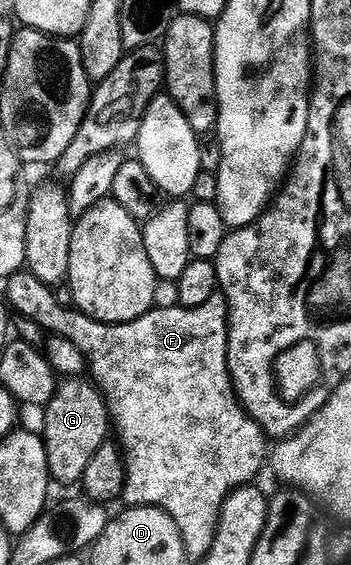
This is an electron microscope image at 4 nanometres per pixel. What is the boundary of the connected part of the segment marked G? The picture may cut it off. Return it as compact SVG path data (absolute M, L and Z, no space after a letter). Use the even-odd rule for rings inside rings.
M71 377L60 382L54 397L43 411L45 415L41 435L46 447L51 477L56 484L78 484L90 461L106 442L106 435L109 435L111 429L106 398L90 380L83 379Z

